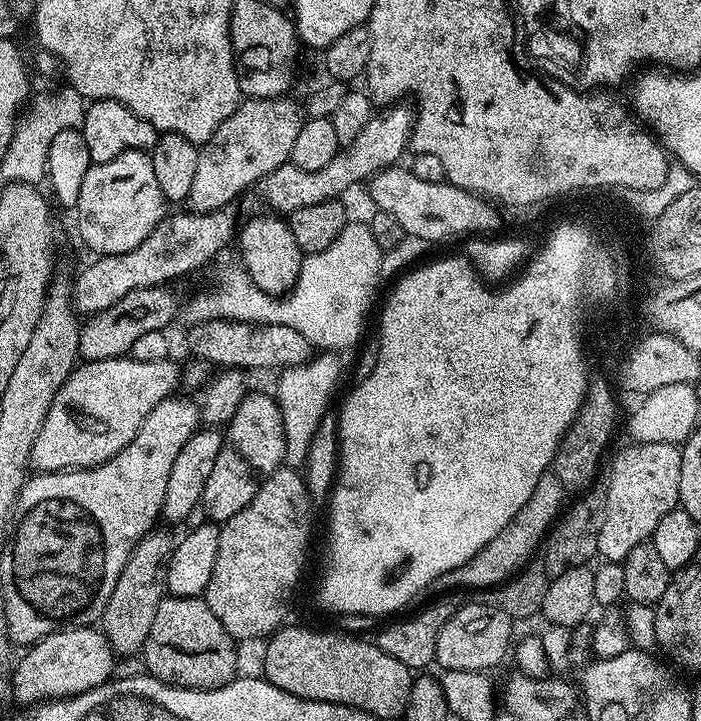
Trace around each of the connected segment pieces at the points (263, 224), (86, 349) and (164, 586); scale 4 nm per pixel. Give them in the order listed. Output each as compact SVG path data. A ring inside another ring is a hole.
M276 214L268 216L252 216L241 223L238 228L238 244L240 240L240 256L244 259L243 271L248 273L253 282L271 296L283 296L298 282L300 267L306 253L298 246L296 235L292 232L291 223Z
M161 286L130 290L130 294L126 294L126 298L118 298L114 306L87 317L80 325L80 356L88 362L123 356L131 353L134 342L138 342L142 334L165 331L169 327L167 324L178 316L182 308L182 300L170 289Z
M153 530L136 543L122 574L118 574L118 582L114 582L114 594L110 594L110 602L106 602L102 617L102 631L117 657L143 653L154 614L158 614L158 606L168 592L168 567L173 547L173 537Z

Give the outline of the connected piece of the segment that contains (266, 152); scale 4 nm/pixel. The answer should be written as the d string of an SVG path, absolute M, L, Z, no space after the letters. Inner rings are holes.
M287 95L270 98L248 98L239 104L214 130L212 137L200 148L198 167L194 183L190 186L186 204L197 214L217 212L219 208L229 207L235 196L240 196L248 187L259 185L263 176L278 170L278 166L292 159L294 141L298 138L305 117L302 108Z

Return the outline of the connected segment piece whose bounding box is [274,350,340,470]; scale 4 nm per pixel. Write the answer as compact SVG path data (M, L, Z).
M324 350L313 355L305 364L285 368L279 373L280 381L276 384L274 395L282 414L282 426L286 438L284 464L287 467L297 470L305 467L311 439L314 438L323 416L333 407L332 395L340 384L340 360L336 356L339 355L335 351Z

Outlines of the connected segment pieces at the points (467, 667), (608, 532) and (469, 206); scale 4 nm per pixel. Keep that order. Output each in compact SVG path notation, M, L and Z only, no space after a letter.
M471 602L457 607L456 613L442 626L442 634L438 634L436 647L437 665L450 671L474 671L487 673L504 655L509 655L508 643L512 640L514 620L494 606L478 605Z
M629 443L614 458L608 476L606 492L606 510L603 511L602 530L598 534L597 555L609 563L623 563L626 554L636 545L645 543L662 517L677 507L681 486L682 450L670 443Z
M393 166L376 173L367 181L368 196L388 216L396 219L400 232L416 236L429 242L448 240L451 236L467 234L488 234L500 224L497 205L483 196L459 188L457 184L438 182L422 182L414 178L414 174L407 168Z

